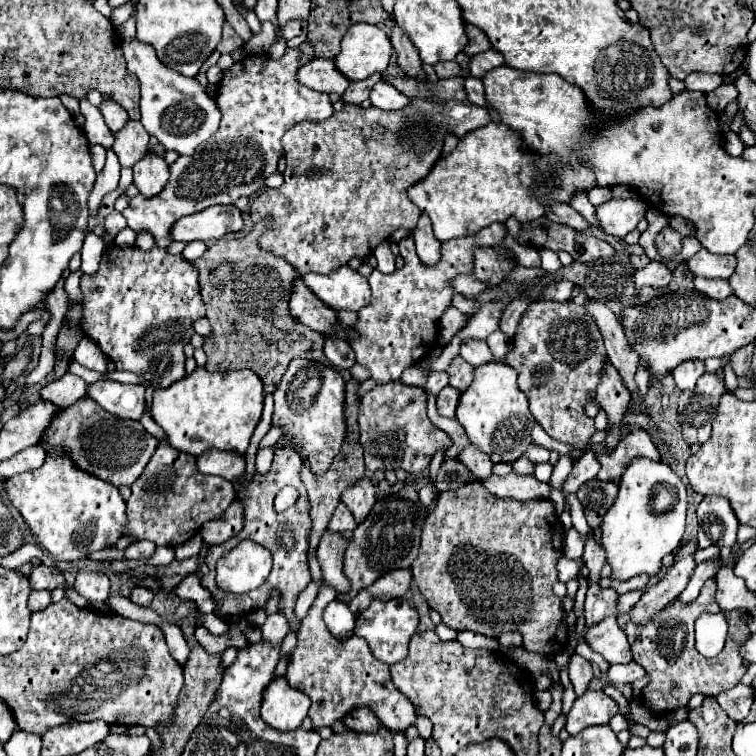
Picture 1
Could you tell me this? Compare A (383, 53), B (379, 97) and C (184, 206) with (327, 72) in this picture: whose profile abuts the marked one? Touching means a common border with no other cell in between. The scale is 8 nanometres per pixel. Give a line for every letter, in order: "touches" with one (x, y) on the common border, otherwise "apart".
A: touches (340, 72)
B: apart
C: touches (305, 85)

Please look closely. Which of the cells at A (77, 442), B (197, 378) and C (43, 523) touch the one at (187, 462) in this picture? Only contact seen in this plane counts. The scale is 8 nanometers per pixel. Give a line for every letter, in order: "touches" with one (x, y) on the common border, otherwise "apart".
A: touches (146, 466)
B: touches (180, 450)
C: touches (125, 518)

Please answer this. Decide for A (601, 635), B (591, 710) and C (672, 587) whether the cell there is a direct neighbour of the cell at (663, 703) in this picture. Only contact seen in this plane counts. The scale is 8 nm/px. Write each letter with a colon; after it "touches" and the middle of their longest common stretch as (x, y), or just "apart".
A: touches (626, 637)
B: apart
C: touches (651, 617)

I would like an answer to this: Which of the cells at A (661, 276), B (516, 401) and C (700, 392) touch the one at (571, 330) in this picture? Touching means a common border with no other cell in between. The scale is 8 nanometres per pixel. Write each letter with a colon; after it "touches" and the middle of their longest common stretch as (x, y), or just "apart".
A: apart
B: touches (521, 389)
C: apart

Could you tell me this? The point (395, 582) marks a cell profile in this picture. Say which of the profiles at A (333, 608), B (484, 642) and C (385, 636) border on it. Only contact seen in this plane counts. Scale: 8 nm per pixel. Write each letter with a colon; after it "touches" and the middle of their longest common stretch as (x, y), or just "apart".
A: touches (350, 609)
B: apart
C: touches (380, 599)

